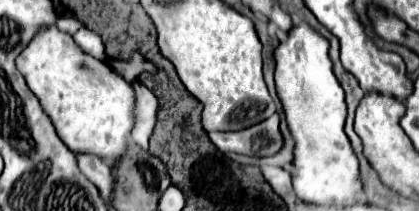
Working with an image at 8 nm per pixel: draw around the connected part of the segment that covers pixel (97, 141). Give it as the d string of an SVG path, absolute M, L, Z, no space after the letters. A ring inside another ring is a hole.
M60 31L38 33L16 59L16 67L24 75L30 91L40 99L58 137L70 151L78 155L96 155L112 167L120 163L136 125L136 97L130 83L126 83L104 61L86 55L74 43L72 35Z

